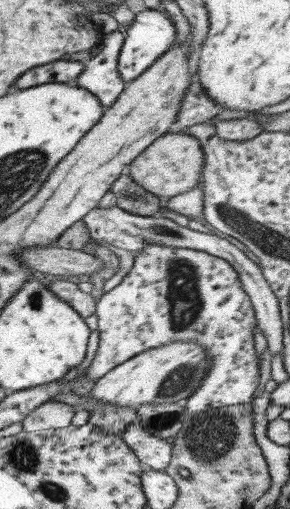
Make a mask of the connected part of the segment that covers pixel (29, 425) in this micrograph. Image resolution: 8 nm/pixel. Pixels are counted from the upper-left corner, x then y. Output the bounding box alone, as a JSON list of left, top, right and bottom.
[21,401,77,432]

